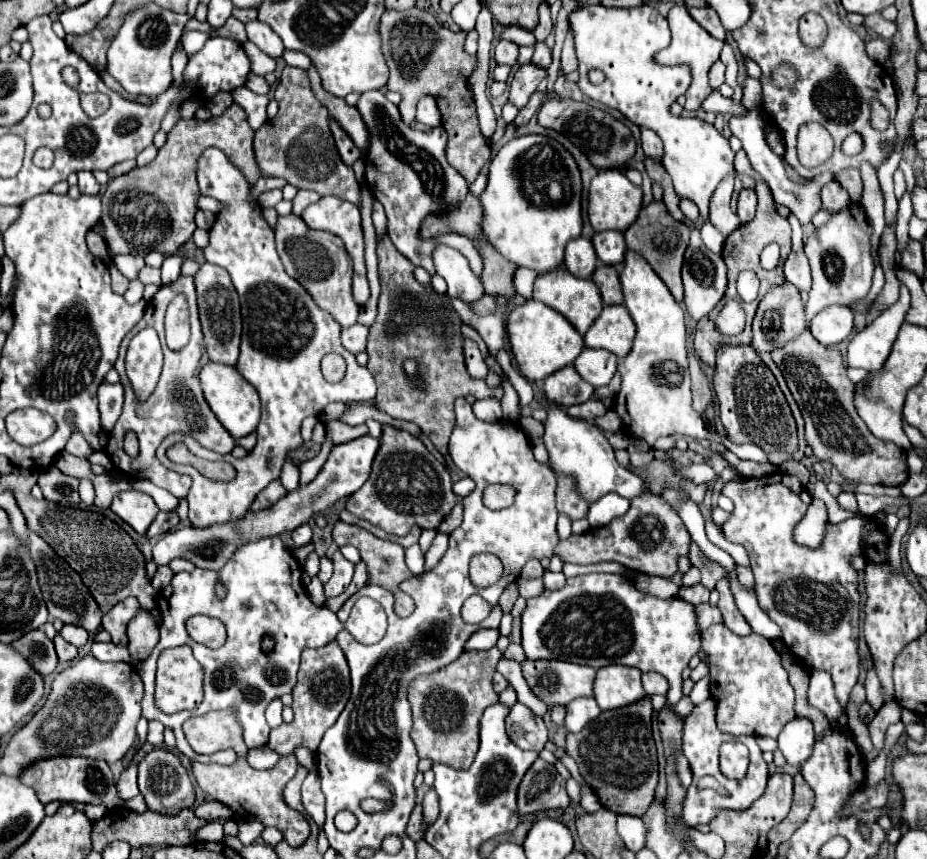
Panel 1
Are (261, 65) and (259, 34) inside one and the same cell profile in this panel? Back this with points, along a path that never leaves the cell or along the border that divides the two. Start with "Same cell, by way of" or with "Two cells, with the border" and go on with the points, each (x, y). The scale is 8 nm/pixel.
Two cells, with the border (247, 40), (252, 41), (261, 51), (264, 51), (267, 55), (274, 57), (276, 60)

